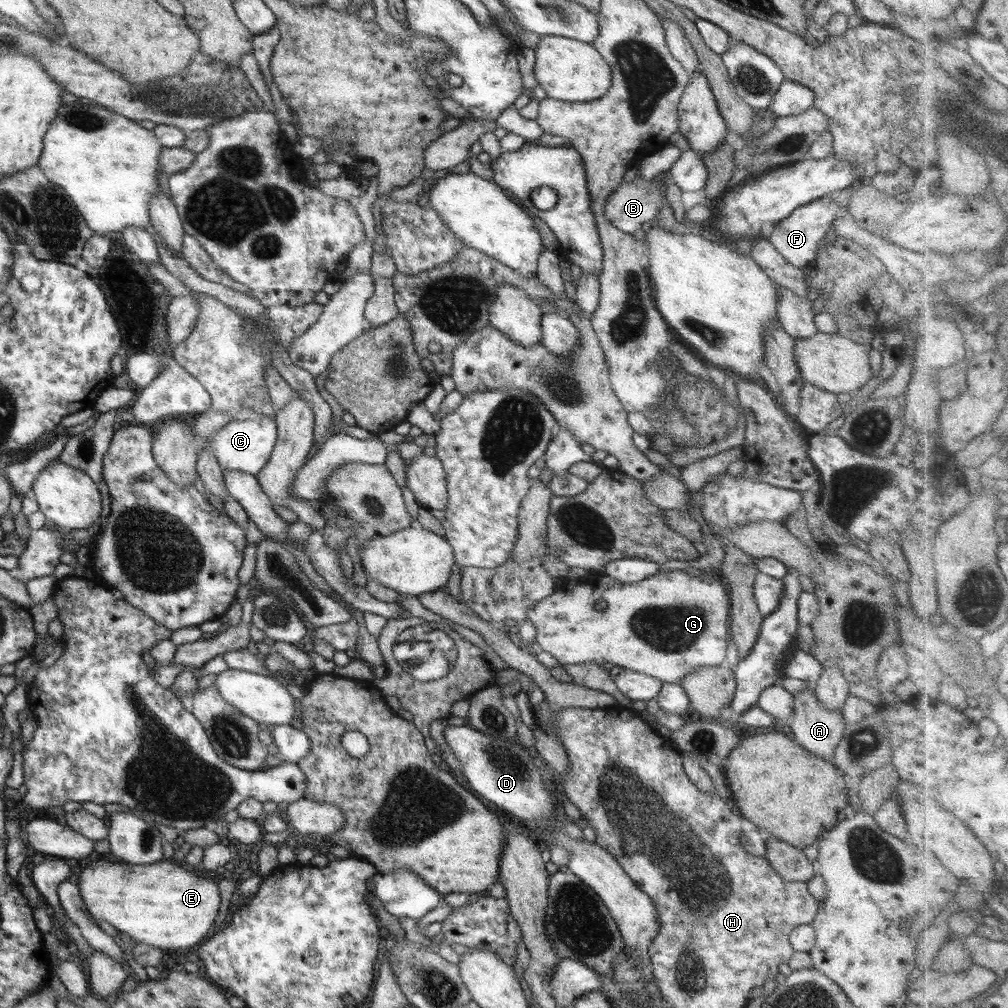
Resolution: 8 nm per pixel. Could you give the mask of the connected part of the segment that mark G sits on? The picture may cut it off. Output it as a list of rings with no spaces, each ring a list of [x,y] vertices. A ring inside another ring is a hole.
[[[659,570],[654,576],[634,584],[620,582],[611,576],[600,576],[596,584],[568,586],[561,581],[546,598],[539,600],[527,610],[525,620],[531,620],[536,628],[537,651],[551,654],[560,664],[596,663],[618,666],[660,680],[663,684],[679,684],[686,674],[704,666],[723,666],[727,654],[729,632],[729,589],[721,577],[703,574],[692,577],[684,570],[665,572]],[[605,600],[607,608],[596,610],[596,602]]]

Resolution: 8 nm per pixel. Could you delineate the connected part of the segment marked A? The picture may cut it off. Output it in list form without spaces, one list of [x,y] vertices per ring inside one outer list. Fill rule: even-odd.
[[[814,688],[796,693],[794,702],[790,727],[795,742],[818,758],[832,758],[846,729],[842,709],[828,711],[816,699]]]

